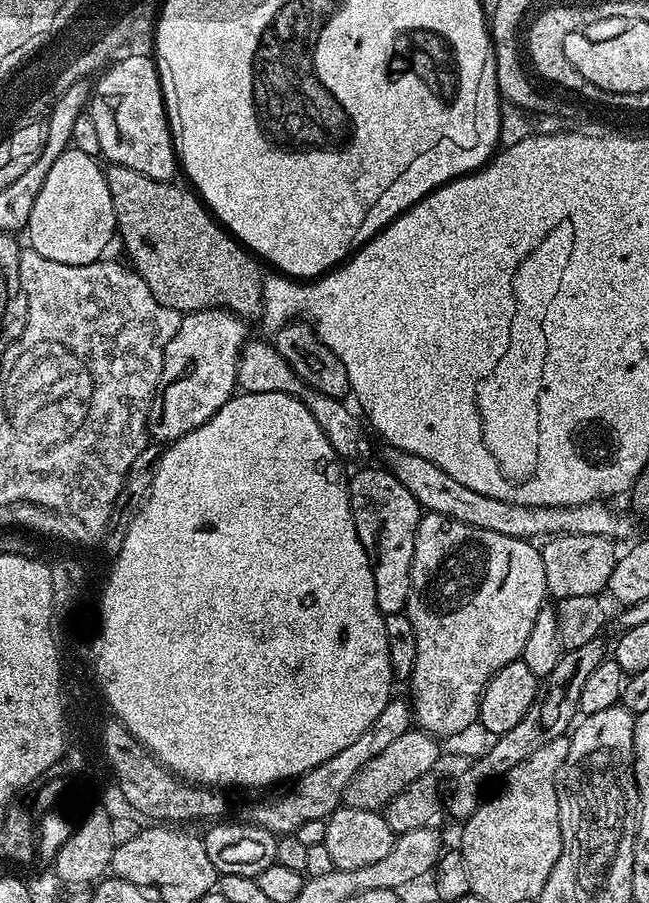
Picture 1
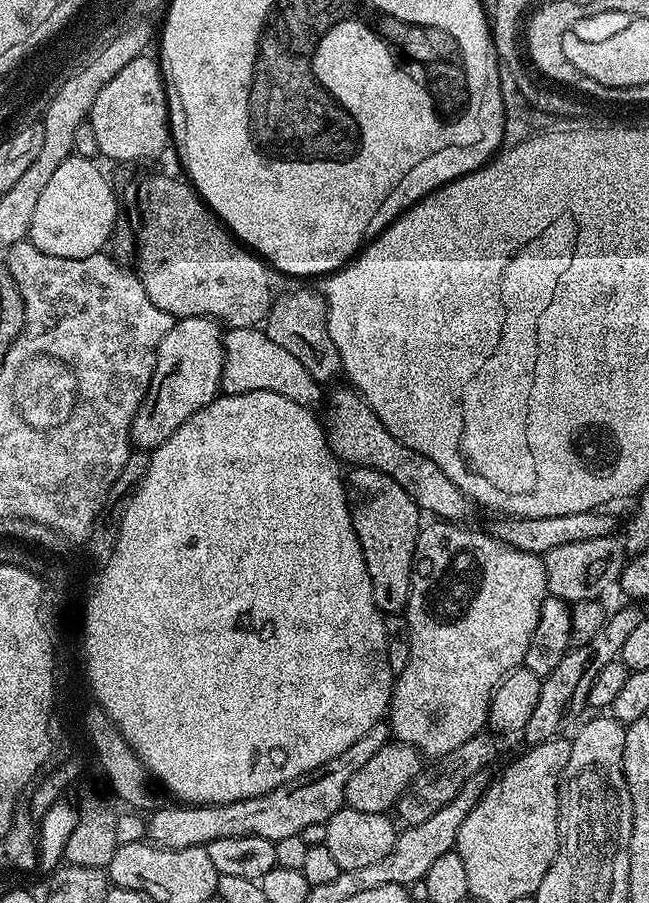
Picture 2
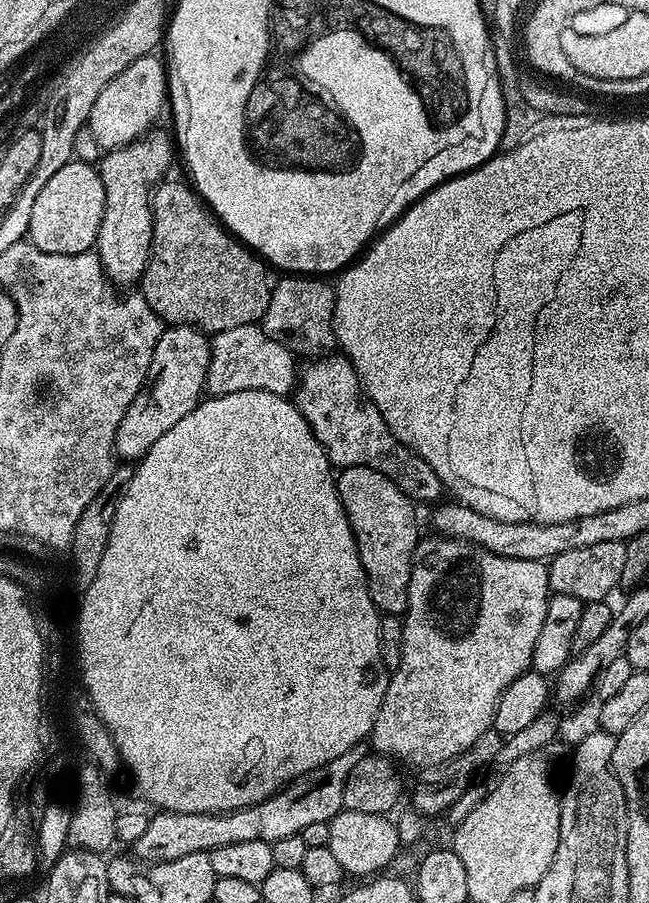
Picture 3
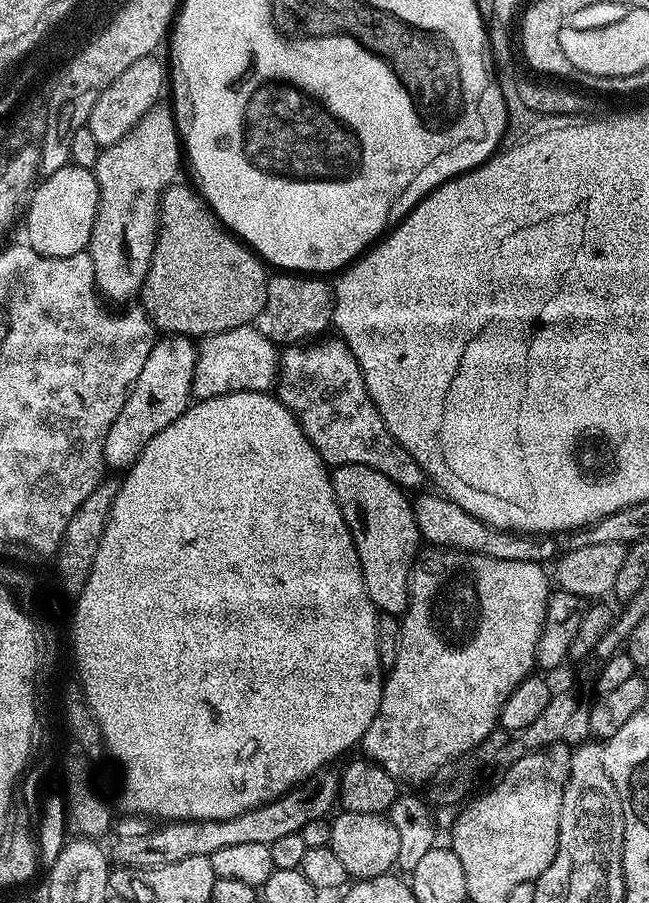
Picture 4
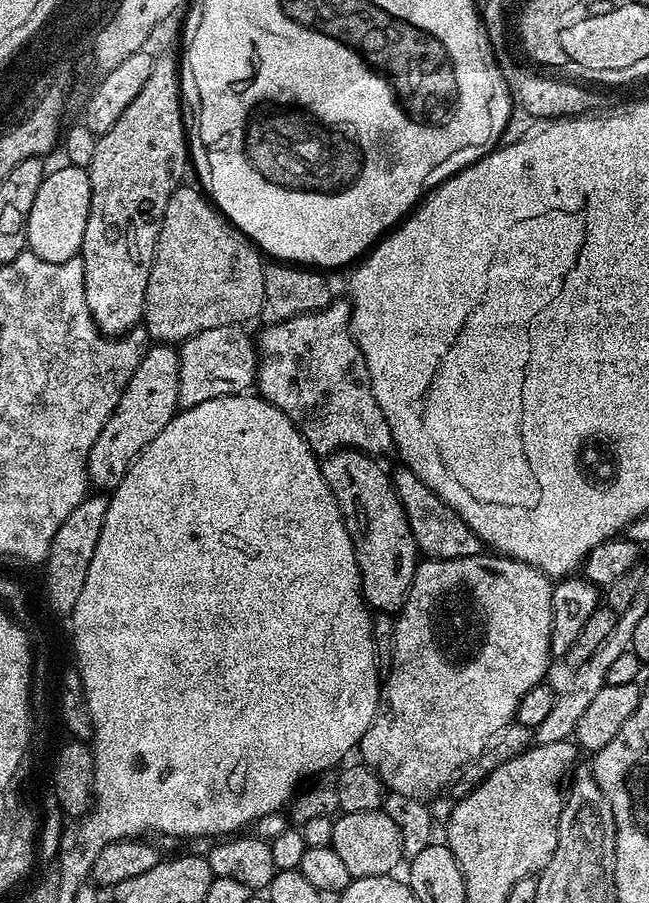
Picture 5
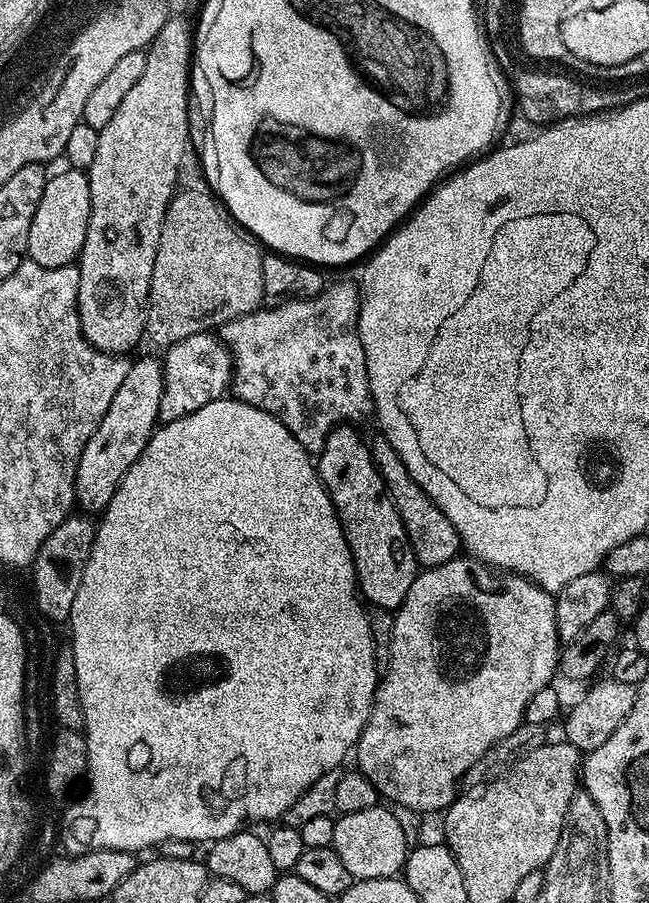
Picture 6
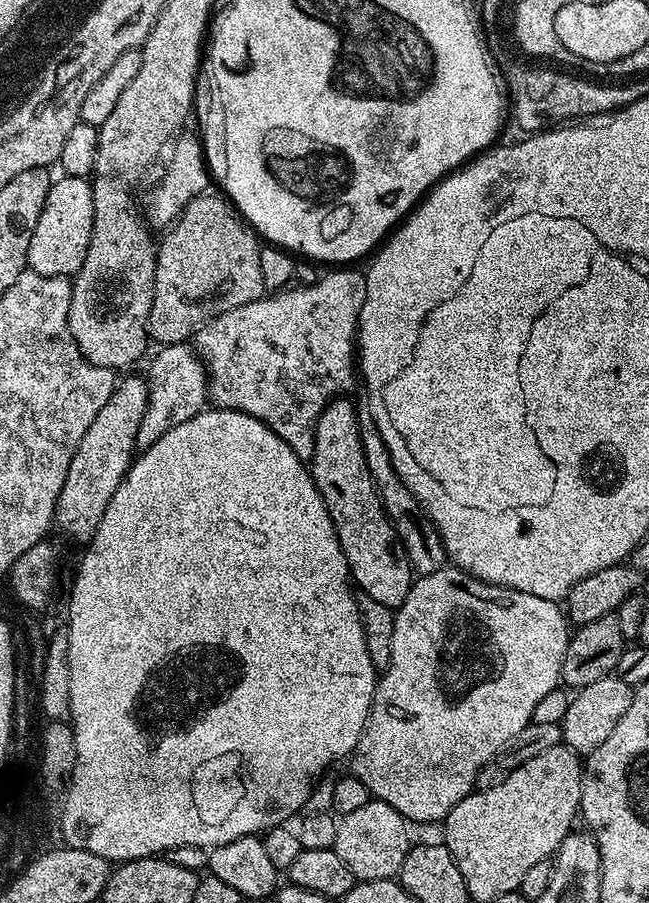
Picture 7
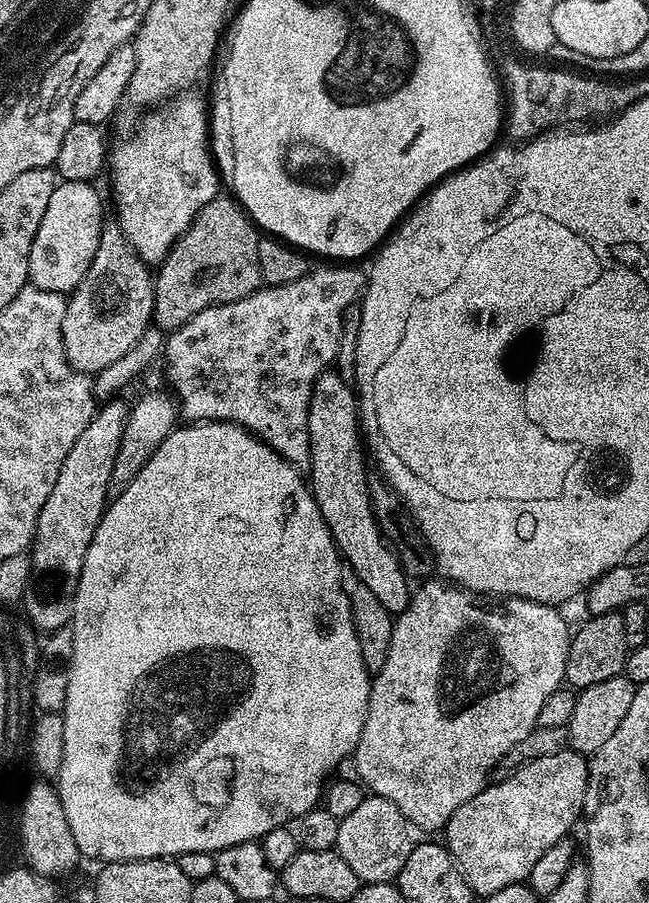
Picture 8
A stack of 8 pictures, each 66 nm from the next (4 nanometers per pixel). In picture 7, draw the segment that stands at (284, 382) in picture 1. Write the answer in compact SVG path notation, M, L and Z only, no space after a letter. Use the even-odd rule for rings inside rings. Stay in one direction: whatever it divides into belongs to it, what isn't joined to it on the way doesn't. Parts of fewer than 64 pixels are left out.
M166 344L159 349L160 353L148 364L146 383L148 386L148 405L146 414L142 414L142 426L138 426L137 449L143 450L154 446L166 430L182 426L190 418L205 411L209 399L209 369L196 354L195 347L183 344ZM205 400L205 404L204 404Z

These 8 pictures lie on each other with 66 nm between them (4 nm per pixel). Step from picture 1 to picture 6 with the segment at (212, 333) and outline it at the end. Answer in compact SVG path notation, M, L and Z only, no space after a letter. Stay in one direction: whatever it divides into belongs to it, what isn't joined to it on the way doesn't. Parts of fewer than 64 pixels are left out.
M144 356L129 363L126 379L122 386L118 386L118 394L114 394L110 410L106 410L102 422L98 422L98 430L90 434L90 442L86 442L86 450L82 450L82 458L78 462L76 504L84 507L81 509L85 513L103 513L110 498L114 498L126 470L134 466L141 450L147 446L160 420L163 389L164 365L157 357L155 360L152 356Z

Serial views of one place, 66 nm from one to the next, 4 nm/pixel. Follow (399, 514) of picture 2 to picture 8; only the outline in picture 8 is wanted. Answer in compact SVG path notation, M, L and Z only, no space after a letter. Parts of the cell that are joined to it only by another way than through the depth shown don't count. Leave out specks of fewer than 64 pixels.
M325 370L312 387L312 397L308 407L308 433L310 434L310 487L312 497L318 502L318 510L322 510L322 518L330 530L340 552L343 563L371 590L378 602L386 606L386 610L399 614L406 610L410 599L409 577L405 576L392 547L380 535L380 527L374 518L374 510L370 502L368 489L369 465L364 465L366 448L362 443L362 425L358 411L358 396L353 385L348 384L333 370Z

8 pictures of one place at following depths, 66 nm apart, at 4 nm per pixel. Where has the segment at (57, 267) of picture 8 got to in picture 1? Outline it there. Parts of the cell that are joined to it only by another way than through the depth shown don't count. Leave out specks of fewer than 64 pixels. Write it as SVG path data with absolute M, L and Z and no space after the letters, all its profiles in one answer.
M68 147L50 166L42 188L38 190L38 198L34 208L30 210L26 235L31 251L42 254L42 258L50 258L50 262L62 262L66 266L82 266L101 259L108 248L108 243L117 235L114 218L114 202L110 202L110 186L105 169L100 169L101 161L90 154L82 154L82 150Z

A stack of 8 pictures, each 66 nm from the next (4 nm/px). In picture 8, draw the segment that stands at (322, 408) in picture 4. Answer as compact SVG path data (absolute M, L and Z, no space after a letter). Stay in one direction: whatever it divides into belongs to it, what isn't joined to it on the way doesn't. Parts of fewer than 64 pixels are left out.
M356 266L332 267L336 268L313 267L307 276L294 282L261 286L246 298L210 306L194 314L181 328L167 333L162 349L164 372L172 383L175 399L182 402L185 421L237 424L270 445L286 462L301 470L309 467L308 407L312 387L339 354L344 315L352 303L361 299L366 287L365 273Z

